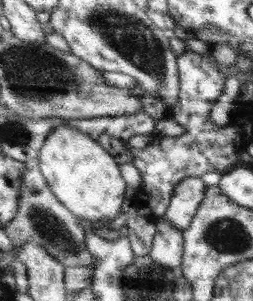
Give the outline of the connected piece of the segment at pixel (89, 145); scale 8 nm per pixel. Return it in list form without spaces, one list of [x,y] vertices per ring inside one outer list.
[[[60,124],[46,136],[36,164],[54,197],[78,218],[90,221],[98,220],[101,224],[107,219],[114,219],[120,212],[122,213],[124,199],[131,195],[114,158],[99,142],[94,141],[86,132],[82,132],[70,124]]]

